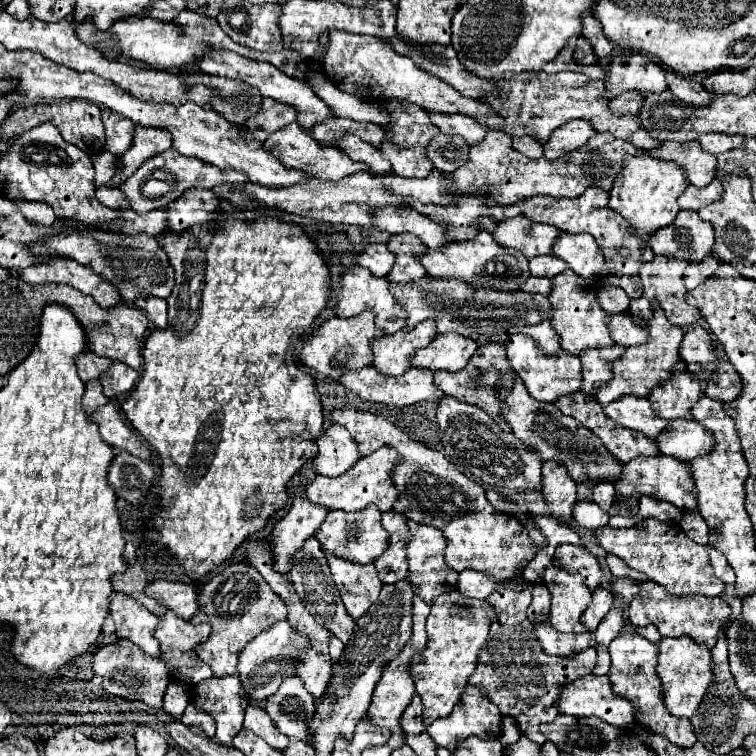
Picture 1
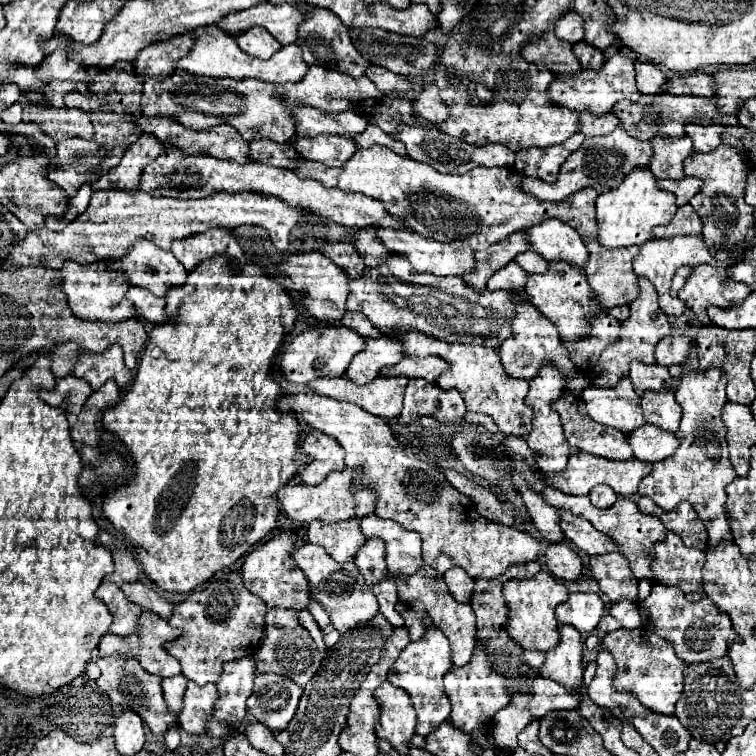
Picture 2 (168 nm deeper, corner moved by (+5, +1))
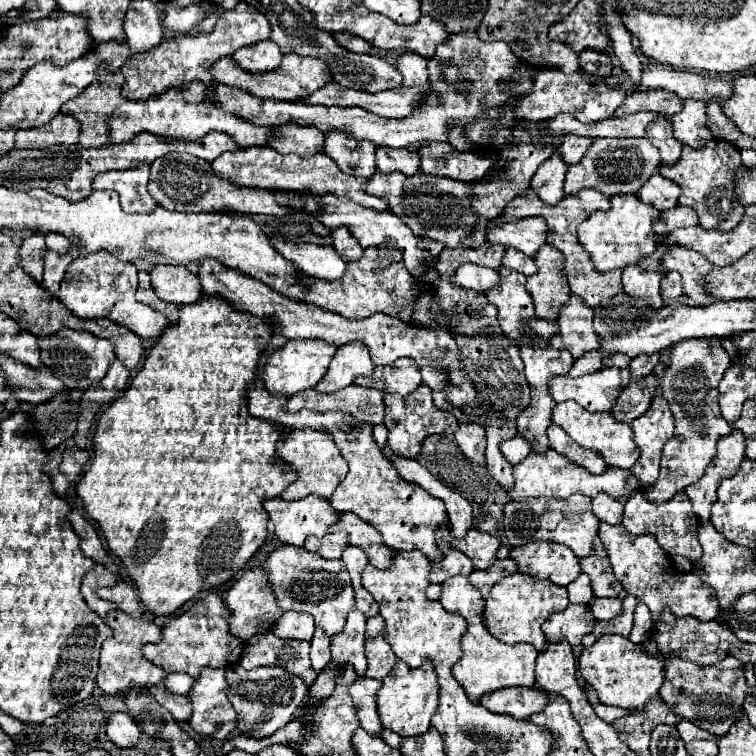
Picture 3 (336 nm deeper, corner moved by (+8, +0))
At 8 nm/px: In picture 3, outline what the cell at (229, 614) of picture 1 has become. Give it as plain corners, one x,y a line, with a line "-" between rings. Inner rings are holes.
217,592
207,594
203,600
195,602
187,612
181,616
175,616
161,634
161,642
157,644
145,644
141,648
143,656
151,660
153,664
159,664
165,674
171,672
185,672
193,678
199,676
199,670
209,668
231,668
241,660
241,652
245,648
245,642
229,634
227,626
227,610
223,596

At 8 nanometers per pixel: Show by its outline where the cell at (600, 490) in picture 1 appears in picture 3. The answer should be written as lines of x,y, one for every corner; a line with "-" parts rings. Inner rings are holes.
599,494
593,498
593,512
601,522
619,524
623,516
623,504
609,494

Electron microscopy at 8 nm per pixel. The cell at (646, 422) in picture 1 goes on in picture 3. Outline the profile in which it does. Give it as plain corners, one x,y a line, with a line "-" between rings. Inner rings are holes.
605,368
581,378
553,376
549,380
549,394
555,402
575,400
589,412
609,412
615,406
619,390
619,368

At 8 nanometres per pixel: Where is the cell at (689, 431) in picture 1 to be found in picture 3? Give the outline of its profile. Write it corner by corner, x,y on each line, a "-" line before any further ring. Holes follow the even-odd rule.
561,402
553,408
553,424
561,426
579,446
597,452
611,468
631,468
639,460
637,446
629,424
621,424
609,416
609,412
587,412
577,402

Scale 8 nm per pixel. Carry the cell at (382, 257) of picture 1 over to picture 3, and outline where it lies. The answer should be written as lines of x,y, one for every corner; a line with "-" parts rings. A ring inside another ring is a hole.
271,238
273,248
281,252
285,260
295,264
297,270
325,280
337,280
345,272
345,262
331,246
317,246
317,244
291,244
283,240

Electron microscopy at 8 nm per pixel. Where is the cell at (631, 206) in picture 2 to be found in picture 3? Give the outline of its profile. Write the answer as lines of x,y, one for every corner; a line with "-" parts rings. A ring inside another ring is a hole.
633,194
613,196
611,210
595,212
591,218
579,224
577,240
583,244
583,248
593,260
593,266
599,272
611,272
617,268
625,268
629,264
637,264
641,258
655,252
657,244
655,244
653,220
657,220
659,214
661,212
657,212
657,208
641,202

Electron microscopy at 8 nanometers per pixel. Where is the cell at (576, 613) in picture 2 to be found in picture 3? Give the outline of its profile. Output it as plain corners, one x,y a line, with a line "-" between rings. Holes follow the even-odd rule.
569,604
563,612
553,614
553,616
549,616
549,620
545,620
543,632
545,632
547,644
555,644
555,642
565,640
571,646
579,646
583,636
593,630
593,624
595,624
595,616
593,616
593,612
591,612
591,608
587,604

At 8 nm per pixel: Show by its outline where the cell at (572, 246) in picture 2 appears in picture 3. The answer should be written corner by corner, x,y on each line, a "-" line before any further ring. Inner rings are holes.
523,218
515,222
497,222
489,220
487,228
487,242
489,244
501,244
501,246
511,246
523,252
525,256
535,256
539,246
545,244
547,238
547,224
543,218

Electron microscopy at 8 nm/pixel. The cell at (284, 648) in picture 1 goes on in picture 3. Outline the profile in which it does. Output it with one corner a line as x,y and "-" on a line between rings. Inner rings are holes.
203,668
187,694
193,704
189,724
195,732
213,736
217,740
227,740
231,736
237,714
229,700
225,700
225,694
225,668

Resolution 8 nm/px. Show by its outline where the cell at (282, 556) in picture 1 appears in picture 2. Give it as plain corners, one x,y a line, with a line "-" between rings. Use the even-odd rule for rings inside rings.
282,531
274,535
264,545
258,545
242,565
242,579
246,587
256,593
268,607
284,607
284,609
306,609
308,605
308,579
304,573
292,563
292,551
296,549
300,535
298,531

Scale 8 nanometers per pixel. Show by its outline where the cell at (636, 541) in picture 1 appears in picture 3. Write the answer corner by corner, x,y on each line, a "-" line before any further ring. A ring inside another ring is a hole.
569,496
565,500
557,498
525,498
525,500
509,500
503,508
503,532
509,542
509,546
521,546
529,540
549,540
557,544
569,546
579,558
591,554
593,538
597,536
597,528
593,524
599,524
591,508
591,498
586,496

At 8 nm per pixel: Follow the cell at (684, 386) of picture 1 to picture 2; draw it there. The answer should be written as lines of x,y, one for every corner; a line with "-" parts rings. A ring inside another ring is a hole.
646,391
642,395
644,419
652,425
676,431
682,419
682,407
676,403
674,391

